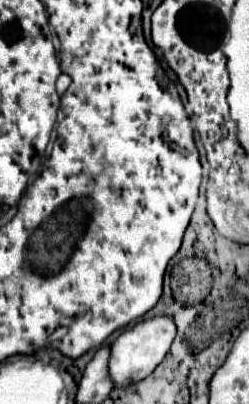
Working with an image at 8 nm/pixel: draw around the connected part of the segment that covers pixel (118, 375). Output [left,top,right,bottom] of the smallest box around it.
[109,316,177,388]

